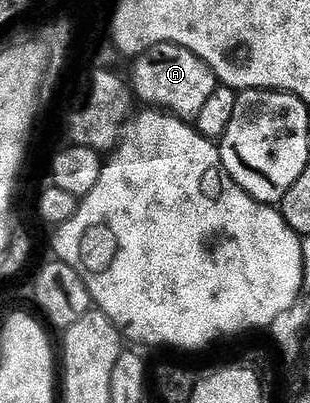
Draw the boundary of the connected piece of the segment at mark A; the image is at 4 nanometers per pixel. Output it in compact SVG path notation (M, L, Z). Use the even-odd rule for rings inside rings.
M157 45L154 49L148 49L146 53L141 54L132 62L132 65L132 96L136 100L138 97L143 103L142 106L171 113L173 116L181 118L182 121L192 122L199 115L199 111L203 109L203 103L214 100L216 93L213 92L219 89L219 82L211 71L211 67L207 67L207 63L203 63L203 59L199 59L194 53L178 45Z

